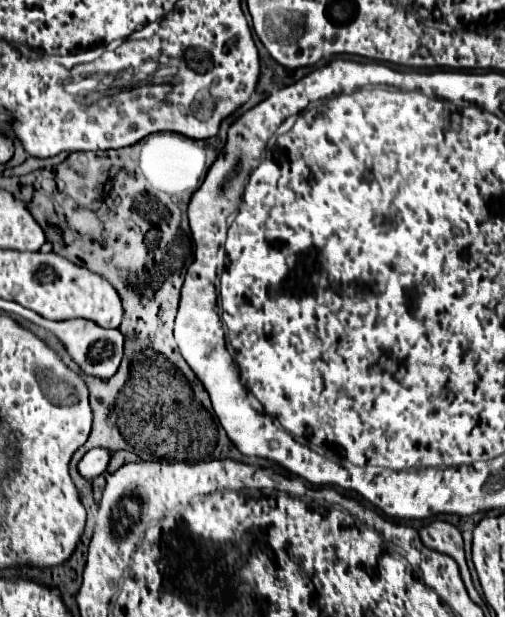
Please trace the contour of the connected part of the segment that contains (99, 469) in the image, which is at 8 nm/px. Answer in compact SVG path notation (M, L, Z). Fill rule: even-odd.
M102 447L92 449L80 459L78 471L86 479L94 479L94 477L98 477L98 475L102 475L106 471L108 461L110 461L110 451L108 449L102 449Z

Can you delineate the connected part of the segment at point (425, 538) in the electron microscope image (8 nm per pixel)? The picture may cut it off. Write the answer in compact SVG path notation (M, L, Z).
M432 521L428 525L424 525L420 529L420 539L422 543L428 547L428 549L434 549L434 551L440 551L440 553L446 553L450 555L460 567L460 573L462 573L462 579L464 579L464 585L466 589L474 587L472 585L472 579L470 579L470 571L466 567L466 559L464 559L464 543L462 543L462 535L460 531L450 525L450 523L444 523L444 521Z

